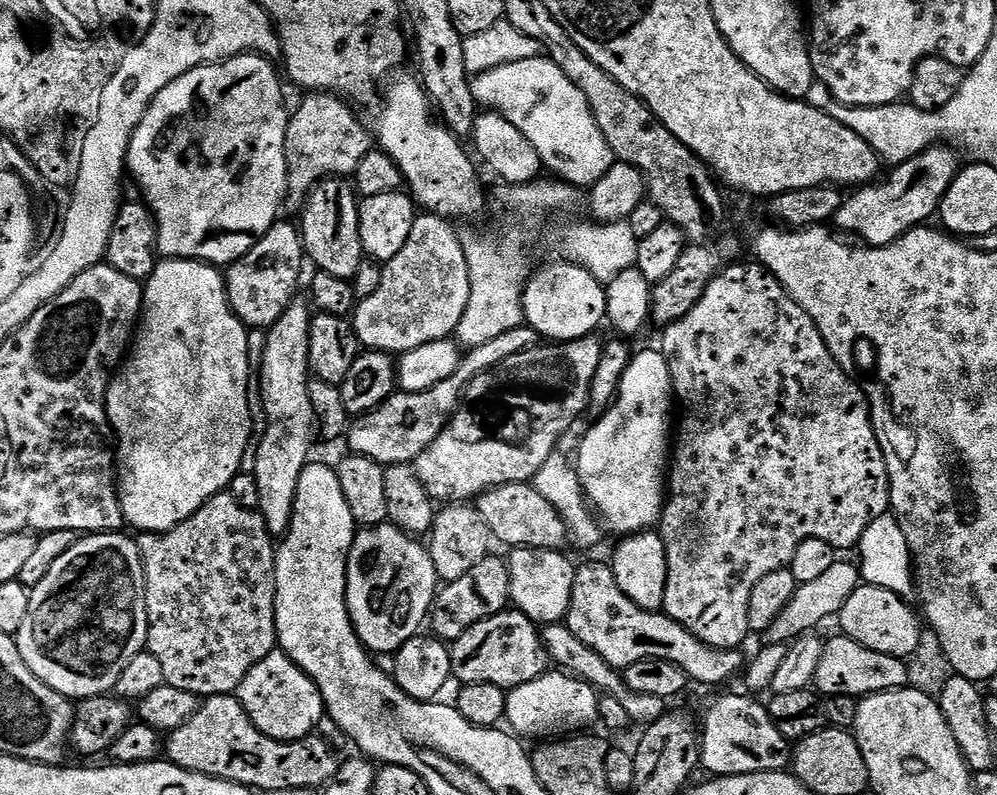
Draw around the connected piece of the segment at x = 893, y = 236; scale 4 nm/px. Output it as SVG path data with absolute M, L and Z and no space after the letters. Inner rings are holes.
M948 146L927 148L906 162L895 165L888 177L885 175L879 182L857 187L853 191L856 193L849 195L838 210L835 227L853 232L857 236L855 239L869 248L885 248L906 235L911 228L927 225L931 221L928 219L939 213L942 198L962 167L962 161L955 154Z

